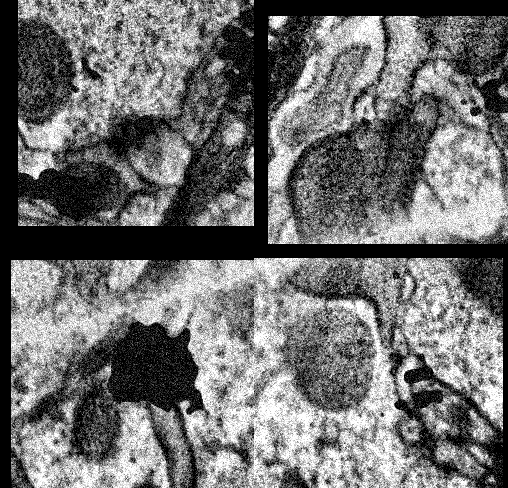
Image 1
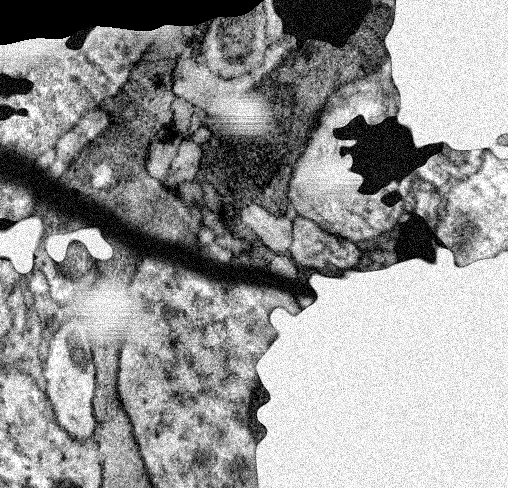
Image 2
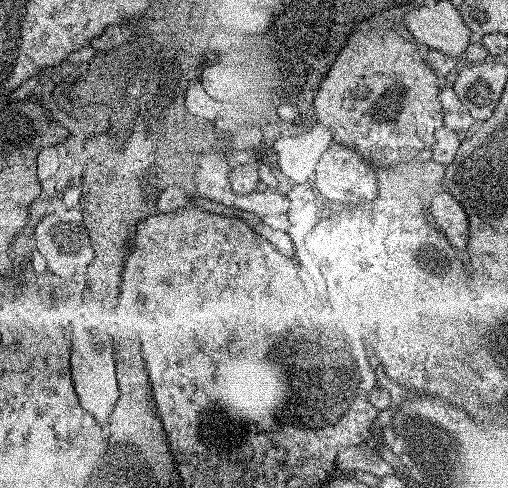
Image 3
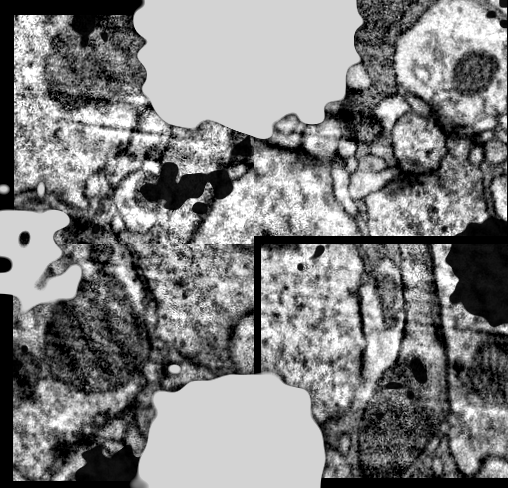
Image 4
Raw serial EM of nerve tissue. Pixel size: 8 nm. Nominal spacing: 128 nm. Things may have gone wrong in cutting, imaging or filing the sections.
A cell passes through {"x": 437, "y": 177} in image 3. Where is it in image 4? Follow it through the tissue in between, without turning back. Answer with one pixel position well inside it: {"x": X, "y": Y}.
{"x": 494, "y": 152}

